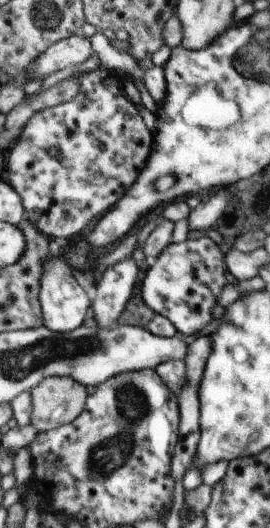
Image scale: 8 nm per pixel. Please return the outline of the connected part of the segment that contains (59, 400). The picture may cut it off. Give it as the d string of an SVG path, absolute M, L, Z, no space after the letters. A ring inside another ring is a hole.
M48 377L31 391L32 412L30 425L35 425L39 432L48 432L55 428L72 424L85 410L87 400L86 387L68 377Z

